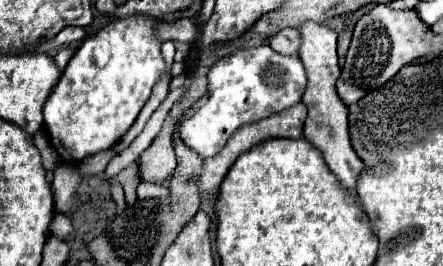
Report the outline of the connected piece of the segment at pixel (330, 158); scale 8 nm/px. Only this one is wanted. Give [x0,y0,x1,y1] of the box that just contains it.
[300,21,366,197]

